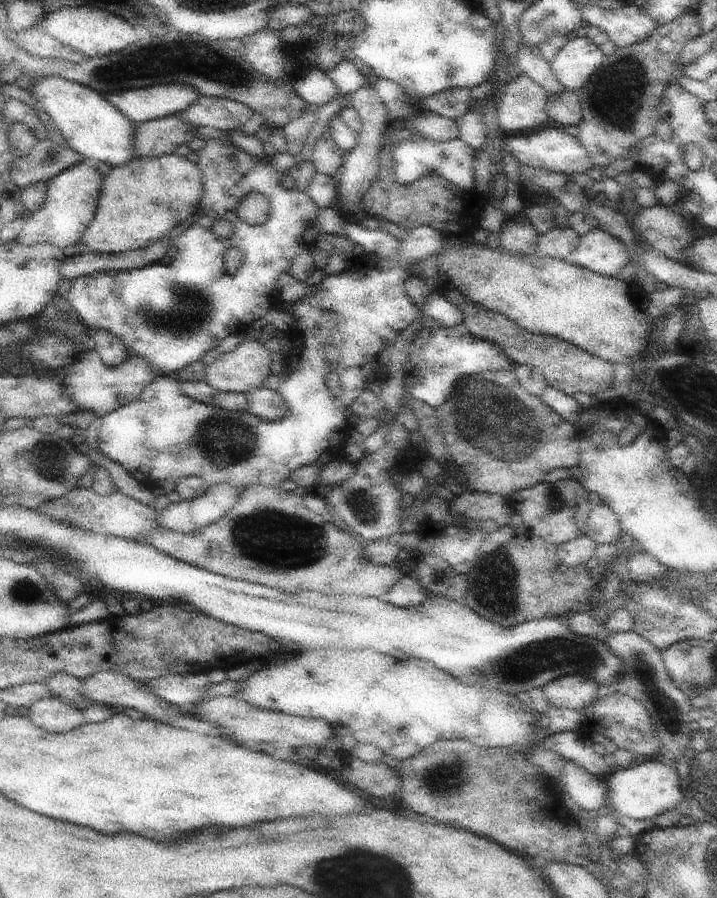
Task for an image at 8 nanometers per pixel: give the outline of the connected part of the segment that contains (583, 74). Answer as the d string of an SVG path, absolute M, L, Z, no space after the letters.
M588 37L567 41L552 59L551 67L565 90L581 89L600 68L606 55Z

